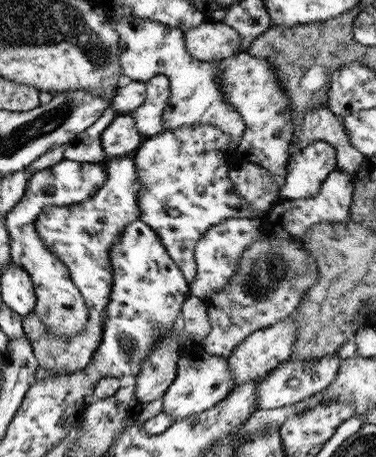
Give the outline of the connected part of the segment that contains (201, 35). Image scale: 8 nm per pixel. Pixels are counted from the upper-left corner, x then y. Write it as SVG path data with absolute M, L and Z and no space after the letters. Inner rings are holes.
M205 21L184 32L187 50L195 59L211 62L231 58L240 51L242 37L224 21Z

